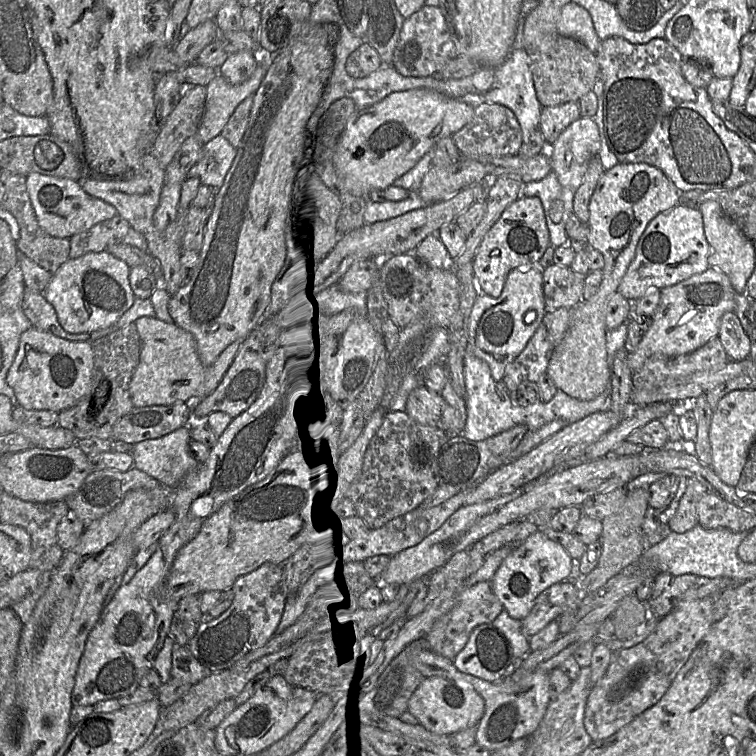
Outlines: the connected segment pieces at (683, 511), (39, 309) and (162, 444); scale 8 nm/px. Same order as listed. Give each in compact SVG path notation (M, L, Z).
M687 478L686 489L676 513L668 522L671 531L684 533L698 524L697 504L707 488L695 478Z
M26 287L22 308L33 327L69 341L90 342L90 333L72 334L62 328L57 313L46 300L44 292L34 291Z
M181 427L161 438L141 441L133 446L134 467L159 481L176 488L199 462L189 448L190 433Z

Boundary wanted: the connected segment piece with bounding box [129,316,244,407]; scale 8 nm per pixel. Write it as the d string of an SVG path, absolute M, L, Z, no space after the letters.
M157 317L138 318L136 326L141 338L140 363L131 379L129 392L134 407L152 405L171 405L177 402L191 403L208 396L215 390L229 366L233 362L244 339L230 344L209 367L205 367L199 357L193 335L179 327L175 322L167 323Z

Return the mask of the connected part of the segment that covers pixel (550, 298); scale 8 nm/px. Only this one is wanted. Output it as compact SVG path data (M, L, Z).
M552 264L542 271L543 294L546 312L553 312L559 308L574 308L583 300L584 275L574 272L569 266Z

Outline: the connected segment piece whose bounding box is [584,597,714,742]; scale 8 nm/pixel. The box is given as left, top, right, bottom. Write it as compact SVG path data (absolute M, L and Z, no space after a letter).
M714 597L680 601L640 643L612 651L603 677L590 689L584 727L592 742L604 740L655 705L665 694L679 669L714 623Z

